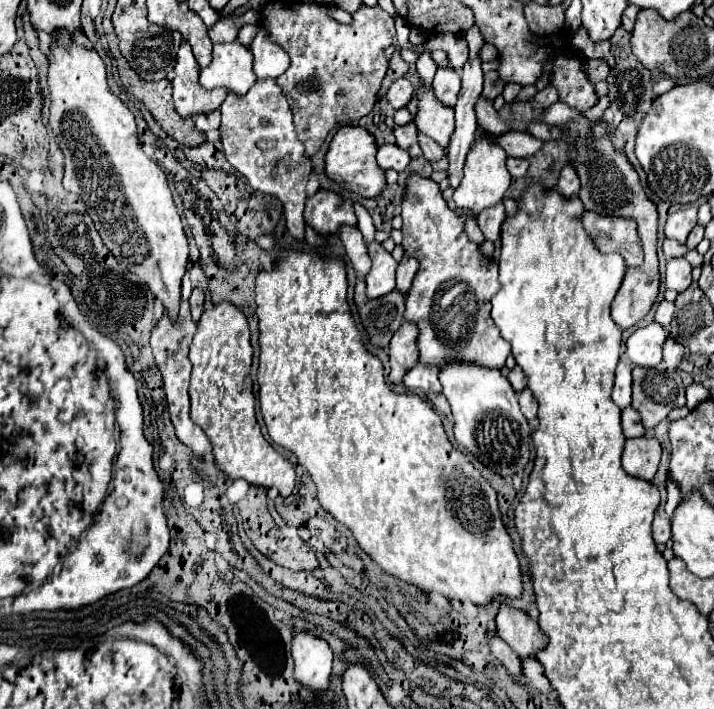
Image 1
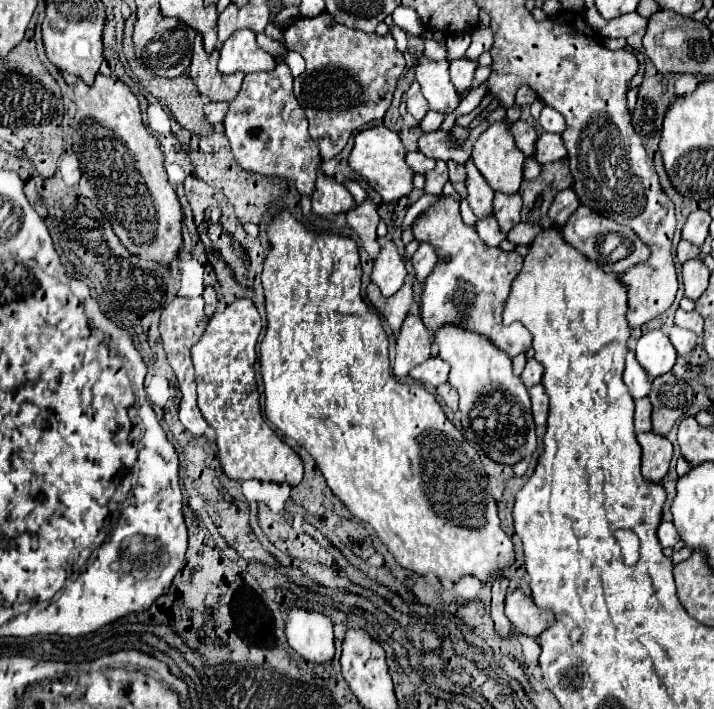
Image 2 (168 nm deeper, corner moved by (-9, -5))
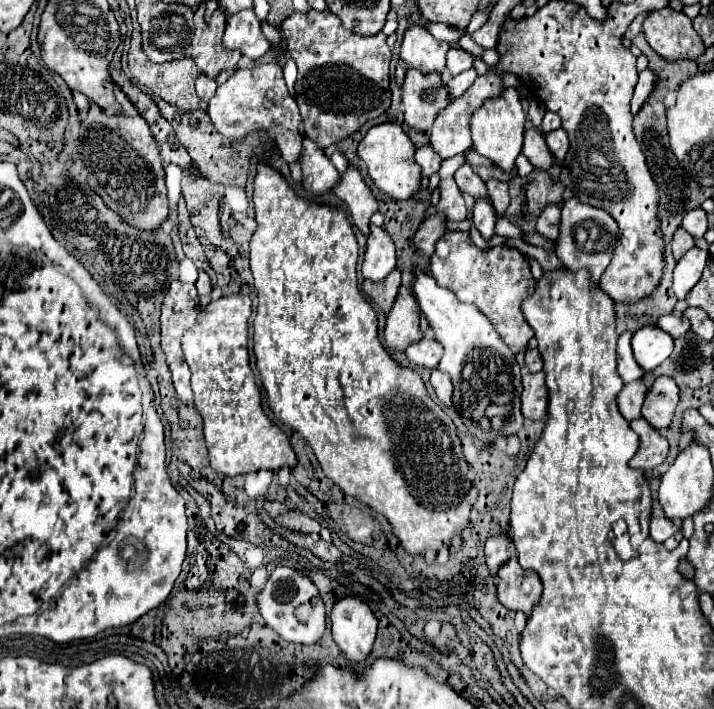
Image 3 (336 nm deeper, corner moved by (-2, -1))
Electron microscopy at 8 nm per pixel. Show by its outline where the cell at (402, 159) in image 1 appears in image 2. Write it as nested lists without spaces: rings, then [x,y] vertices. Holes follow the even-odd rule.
[[[420,151],[418,153],[408,153],[406,161],[414,169],[414,173],[430,173],[434,169],[434,165],[436,165],[436,161],[432,161],[430,157],[426,157]]]

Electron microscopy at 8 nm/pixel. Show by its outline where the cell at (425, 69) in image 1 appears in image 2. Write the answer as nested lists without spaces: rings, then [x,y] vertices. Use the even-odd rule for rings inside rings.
[[[464,33],[464,35],[450,35],[446,39],[446,45],[448,45],[448,61],[452,57],[462,57],[466,53],[466,49],[470,47],[470,33]]]

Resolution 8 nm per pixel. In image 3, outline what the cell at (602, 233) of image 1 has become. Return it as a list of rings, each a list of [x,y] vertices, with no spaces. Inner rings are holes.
[[[571,197],[567,201],[563,201],[563,215],[561,215],[561,229],[559,229],[559,239],[555,241],[555,253],[559,257],[559,261],[569,267],[569,269],[581,269],[581,267],[589,267],[593,281],[597,283],[601,273],[607,269],[607,265],[611,263],[611,253],[613,253],[613,245],[609,243],[605,247],[605,251],[601,253],[601,227],[613,235],[615,239],[619,239],[619,227],[615,223],[615,219],[603,211],[603,209],[595,209],[591,205],[583,205],[579,203],[577,197]]]

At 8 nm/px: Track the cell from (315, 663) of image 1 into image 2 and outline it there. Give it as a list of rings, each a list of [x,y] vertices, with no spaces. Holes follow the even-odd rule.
[[[290,603],[284,631],[288,645],[306,661],[326,663],[334,657],[332,619],[328,615]]]

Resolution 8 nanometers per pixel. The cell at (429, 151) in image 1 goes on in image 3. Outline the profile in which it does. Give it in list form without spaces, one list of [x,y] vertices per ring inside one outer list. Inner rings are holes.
[[[461,165],[457,171],[455,171],[455,181],[457,181],[457,187],[461,191],[467,191],[471,197],[487,197],[487,189],[485,189],[485,183],[473,173],[473,169],[469,169],[469,165]]]

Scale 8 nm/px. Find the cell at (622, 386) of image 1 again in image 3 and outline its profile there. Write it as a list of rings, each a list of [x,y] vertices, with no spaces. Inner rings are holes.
[[[625,331],[619,335],[617,343],[617,371],[623,383],[629,381],[641,381],[643,379],[643,369],[637,365],[633,351],[631,351],[631,331]]]

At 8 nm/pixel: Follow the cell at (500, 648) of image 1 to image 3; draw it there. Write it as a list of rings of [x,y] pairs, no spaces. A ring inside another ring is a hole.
[[[499,535],[499,537],[489,537],[485,543],[485,563],[489,567],[489,573],[495,577],[499,567],[509,559],[507,553],[509,547],[509,537]]]

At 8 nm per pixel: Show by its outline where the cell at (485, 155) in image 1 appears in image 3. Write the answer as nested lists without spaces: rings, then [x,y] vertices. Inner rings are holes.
[[[505,89],[501,97],[487,99],[481,109],[477,109],[471,117],[471,135],[473,149],[487,157],[501,171],[511,173],[515,169],[515,159],[523,147],[523,131],[525,131],[525,113],[521,107],[521,99],[515,89]]]

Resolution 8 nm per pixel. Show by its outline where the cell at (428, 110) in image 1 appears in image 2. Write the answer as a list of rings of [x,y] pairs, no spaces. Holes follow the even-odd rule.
[[[424,55],[418,57],[416,65],[416,81],[422,85],[422,93],[434,111],[454,111],[458,101],[458,93],[450,81],[448,73],[450,63],[446,59],[434,61]]]

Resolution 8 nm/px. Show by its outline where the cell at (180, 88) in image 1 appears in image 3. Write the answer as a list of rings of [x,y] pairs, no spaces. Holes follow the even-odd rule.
[[[199,7],[195,11],[195,33],[191,41],[191,59],[199,67],[199,71],[211,79],[217,79],[221,71],[237,67],[241,53],[221,49],[221,37],[225,31],[225,17],[217,9],[209,23],[203,21],[205,9]]]

